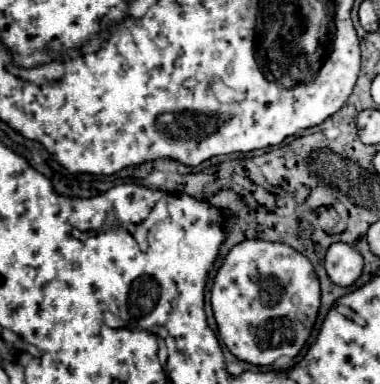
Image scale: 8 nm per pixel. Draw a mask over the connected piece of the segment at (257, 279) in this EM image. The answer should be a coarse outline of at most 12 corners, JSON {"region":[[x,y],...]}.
{"region":[[243,241],[211,305],[241,361],[297,357],[321,287],[293,247]]}

